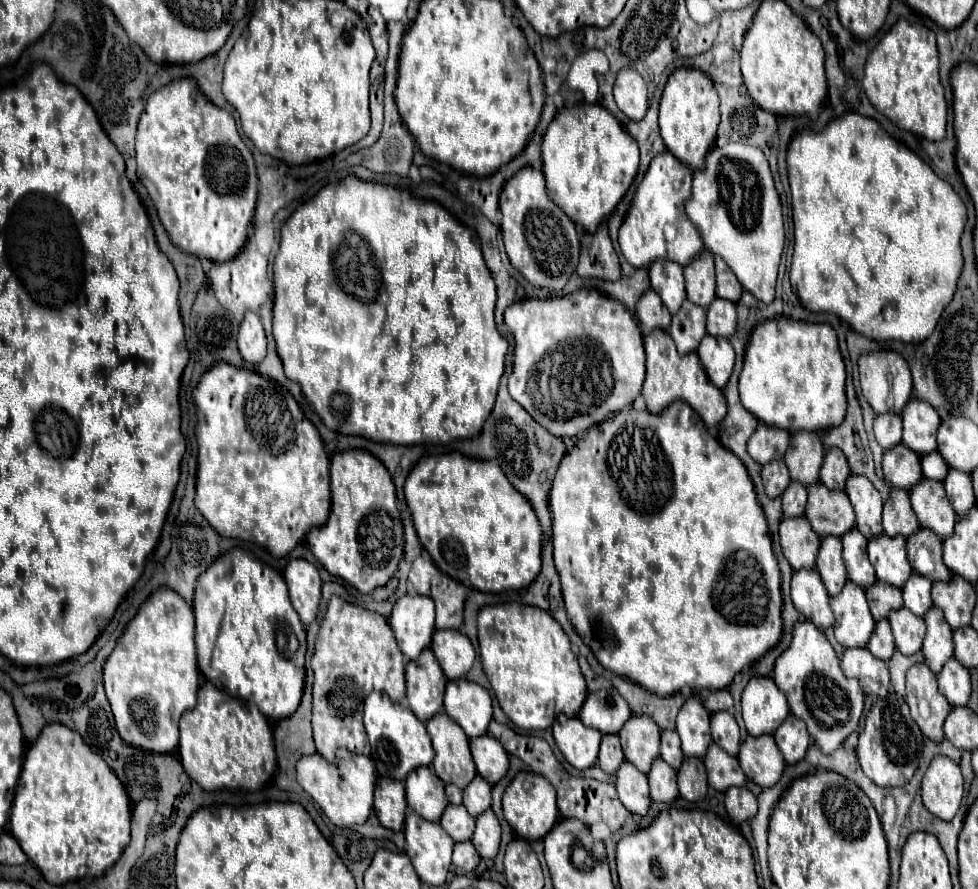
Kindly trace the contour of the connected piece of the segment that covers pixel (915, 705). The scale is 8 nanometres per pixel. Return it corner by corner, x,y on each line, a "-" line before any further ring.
926,663
914,665
906,675
906,701
910,707
910,717
920,727
922,735
932,743
944,739
944,719
952,711
952,705
938,691
936,675

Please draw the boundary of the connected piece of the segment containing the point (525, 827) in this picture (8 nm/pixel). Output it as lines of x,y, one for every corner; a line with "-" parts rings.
520,771
514,777
514,781
508,785
508,789
504,793
502,807
504,807
504,817
510,823
510,827
526,841
542,839
558,819
554,787
544,777
530,773
530,771

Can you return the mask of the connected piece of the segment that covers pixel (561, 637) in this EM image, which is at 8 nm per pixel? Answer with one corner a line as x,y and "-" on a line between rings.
518,603
484,607
478,613
478,641
482,665
496,693
496,699
502,711
520,729
548,729
560,713
564,713
566,717
578,715
586,697
586,681
584,675
580,673
578,659
570,649
568,635
560,629
560,625
556,625
556,621
552,621
548,613
544,613
538,607

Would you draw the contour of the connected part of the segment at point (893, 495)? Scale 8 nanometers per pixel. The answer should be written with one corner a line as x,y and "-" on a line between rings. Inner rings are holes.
892,489
888,501
884,503
882,511
882,523
884,523
884,533
888,537
910,537
920,529
920,523
912,511
908,491
904,489

